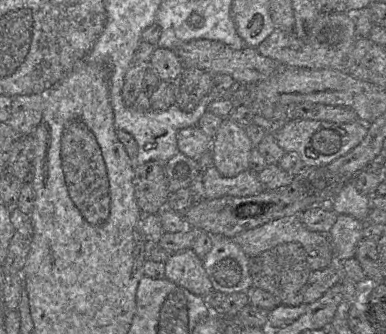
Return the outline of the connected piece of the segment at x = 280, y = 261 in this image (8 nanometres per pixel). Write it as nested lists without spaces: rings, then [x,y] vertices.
[[[283,243],[249,259],[253,286],[269,292],[279,304],[287,306],[299,306],[303,303],[304,286],[311,272],[307,253],[299,243]]]

